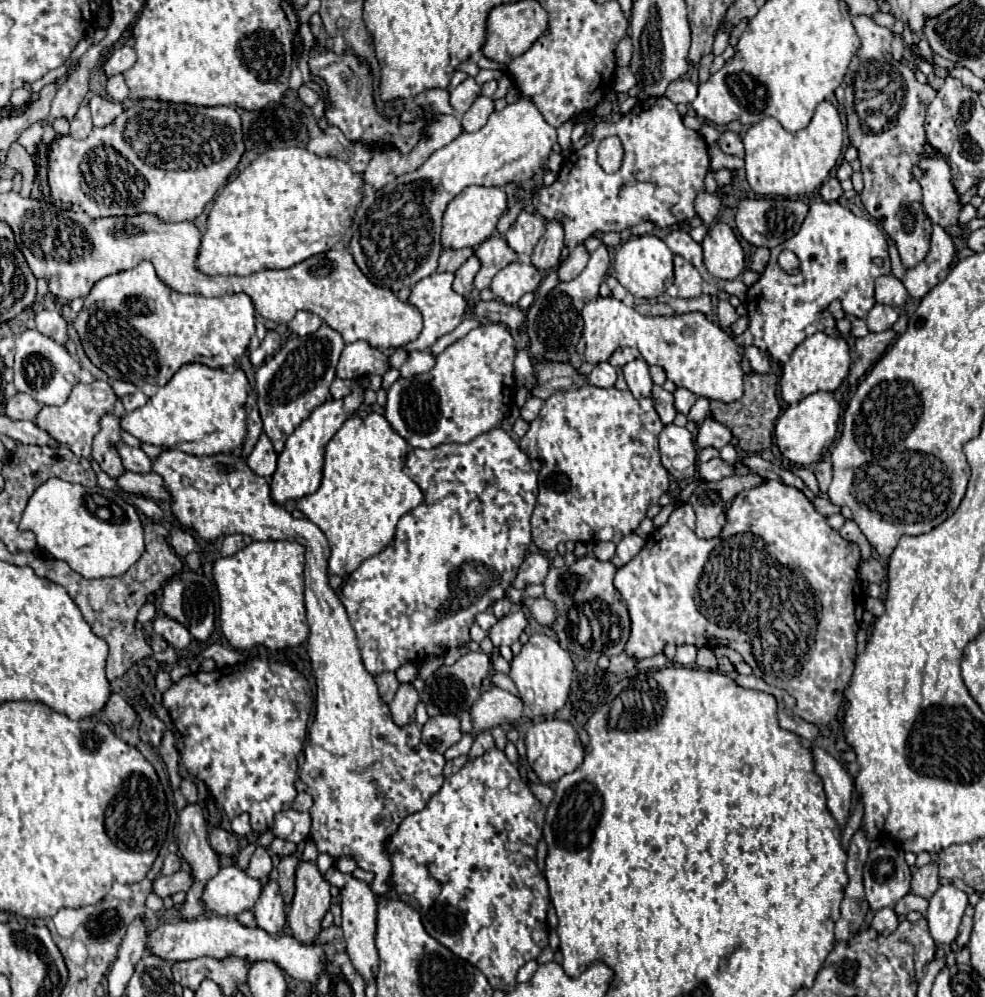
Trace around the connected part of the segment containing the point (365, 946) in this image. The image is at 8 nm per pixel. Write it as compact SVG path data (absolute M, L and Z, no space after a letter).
M331 867L327 871L327 881L341 889L341 911L343 911L341 927L343 927L343 937L345 937L345 943L347 943L347 955L349 955L353 967L357 969L357 973L365 981L373 981L377 977L377 971L379 971L379 955L377 955L377 949L375 949L377 897L365 881L355 879L351 873L341 873L337 867Z

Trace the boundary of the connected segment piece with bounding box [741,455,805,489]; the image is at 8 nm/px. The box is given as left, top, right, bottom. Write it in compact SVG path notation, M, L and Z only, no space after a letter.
M745 455L741 461L743 461L745 465L749 465L751 471L757 473L759 477L763 477L763 479L777 479L777 481L783 481L783 483L793 485L793 487L797 487L797 489L803 489L803 487L805 487L805 483L803 483L799 477L795 477L791 471L787 471L787 469L783 469L783 467L775 467L773 463L761 459L759 455Z

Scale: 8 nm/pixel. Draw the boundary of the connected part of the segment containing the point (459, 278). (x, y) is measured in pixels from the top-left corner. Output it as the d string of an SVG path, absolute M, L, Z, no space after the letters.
M469 257L457 271L455 271L455 281L453 281L453 291L467 297L473 291L473 277L479 271L481 263L477 257Z

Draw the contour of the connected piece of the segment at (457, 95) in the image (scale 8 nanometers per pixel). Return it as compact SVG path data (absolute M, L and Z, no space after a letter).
M467 77L461 85L457 85L451 91L451 107L459 115L463 115L473 105L473 101L479 97L479 93L481 93L481 87L475 83L473 77Z

